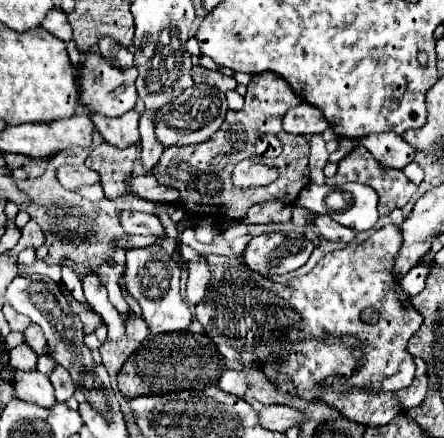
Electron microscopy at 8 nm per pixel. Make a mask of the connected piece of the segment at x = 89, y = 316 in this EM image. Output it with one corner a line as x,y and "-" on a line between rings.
67,294
67,298
69,298
69,304
71,304
73,312
81,318
81,322
83,322
83,326
85,326
85,334
95,332
95,328
97,328
99,324
103,324
103,322
101,322
101,318
99,318
99,314
95,314
95,312
93,312
93,310
89,310
87,306
79,304
77,300
73,300
73,296
71,296
71,294

